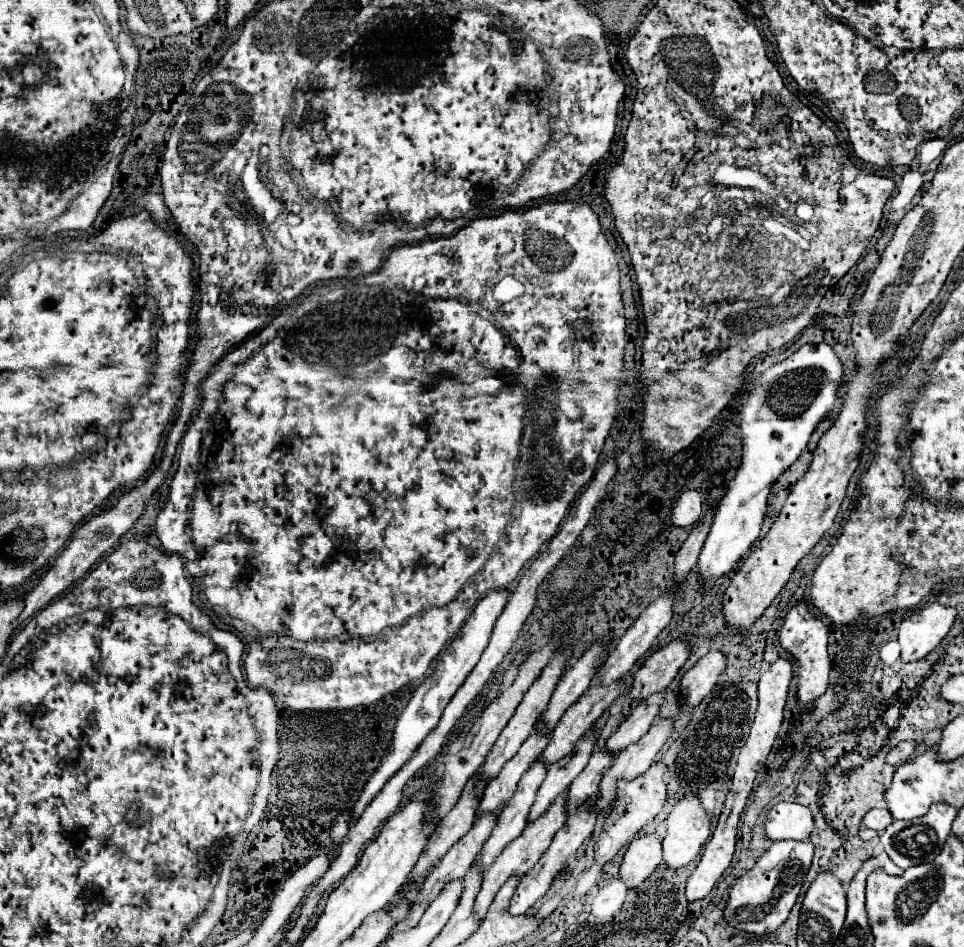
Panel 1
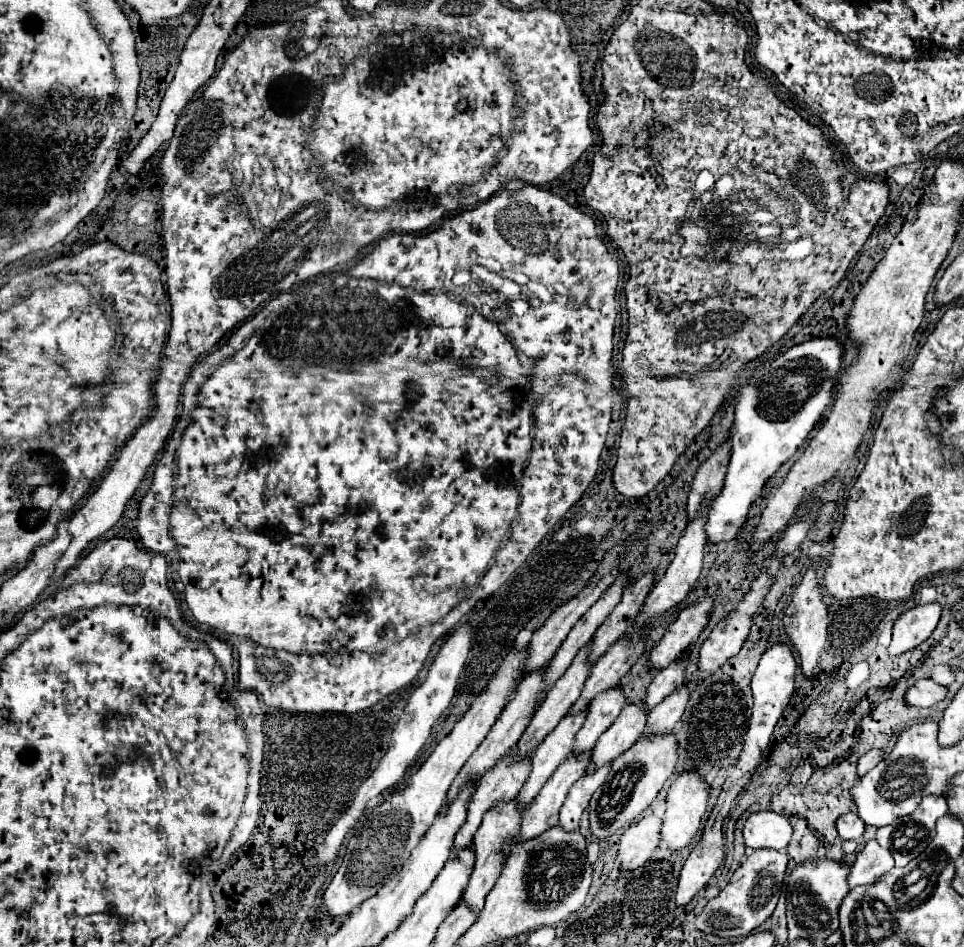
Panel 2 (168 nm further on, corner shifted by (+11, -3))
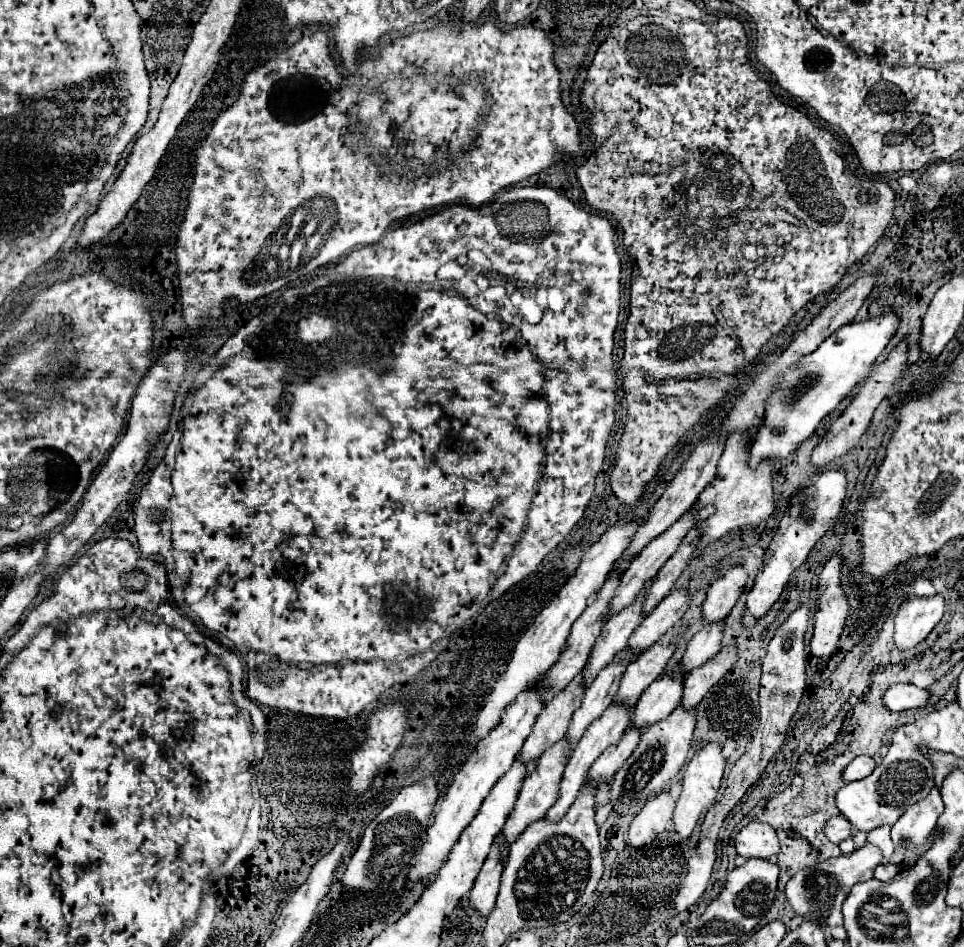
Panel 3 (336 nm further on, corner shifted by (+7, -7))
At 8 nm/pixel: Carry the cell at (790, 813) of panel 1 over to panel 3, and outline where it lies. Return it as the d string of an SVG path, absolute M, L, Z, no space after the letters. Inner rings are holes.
M750 822L746 824L734 838L734 846L738 856L744 858L764 858L764 860L774 860L780 842L770 824L764 822Z

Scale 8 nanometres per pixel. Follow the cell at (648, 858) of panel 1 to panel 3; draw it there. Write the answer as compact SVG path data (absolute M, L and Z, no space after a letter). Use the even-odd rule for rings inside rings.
M660 792L658 796L650 798L630 824L630 844L648 844L652 836L658 836L668 826L668 822L672 820L672 812L674 798L670 796L670 792Z

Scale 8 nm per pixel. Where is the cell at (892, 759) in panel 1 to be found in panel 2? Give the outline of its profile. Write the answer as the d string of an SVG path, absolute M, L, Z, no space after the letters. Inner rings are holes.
M870 750L870 752L866 752L866 754L858 760L858 774L864 776L864 774L870 772L882 758L884 758L884 750Z

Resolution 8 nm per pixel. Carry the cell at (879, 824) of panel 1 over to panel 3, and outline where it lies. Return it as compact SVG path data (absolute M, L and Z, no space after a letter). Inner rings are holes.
M834 816L834 818L830 818L830 820L826 822L824 834L826 834L826 838L828 838L830 842L840 844L844 838L848 838L848 836L852 834L852 826L850 826L846 820L842 820L842 816Z

